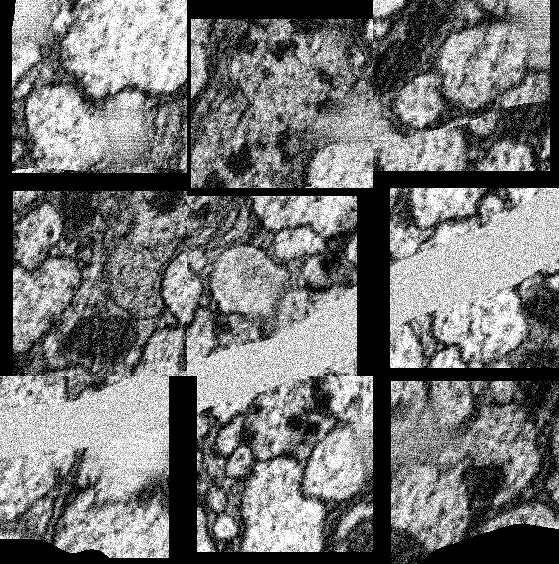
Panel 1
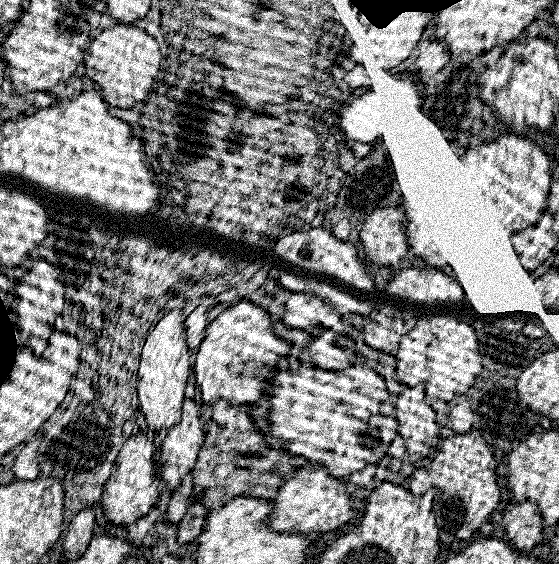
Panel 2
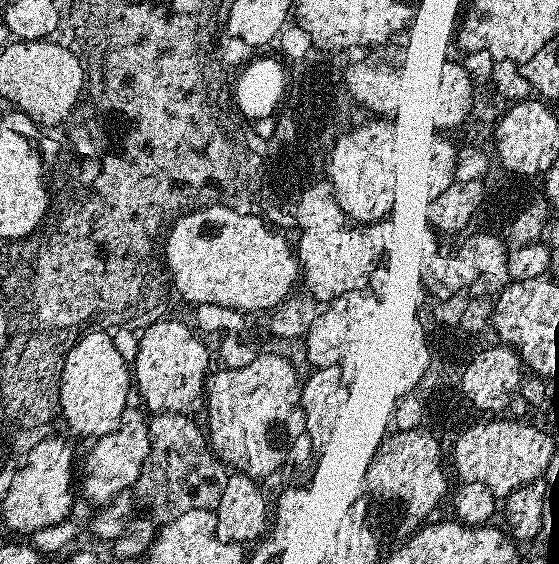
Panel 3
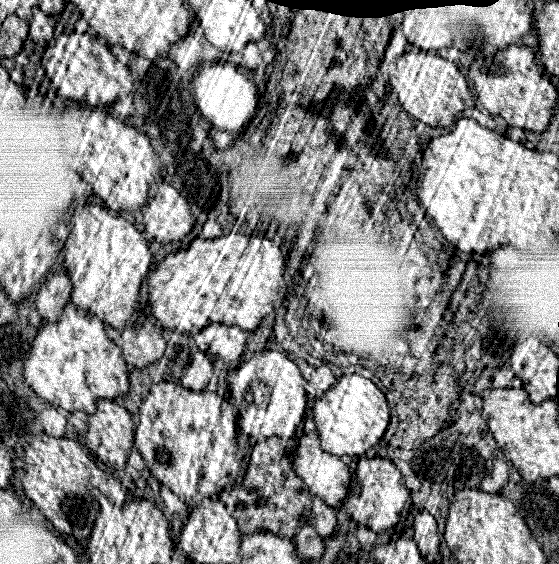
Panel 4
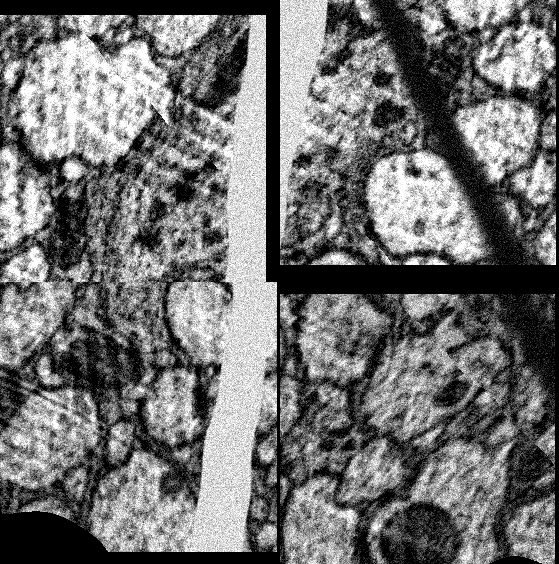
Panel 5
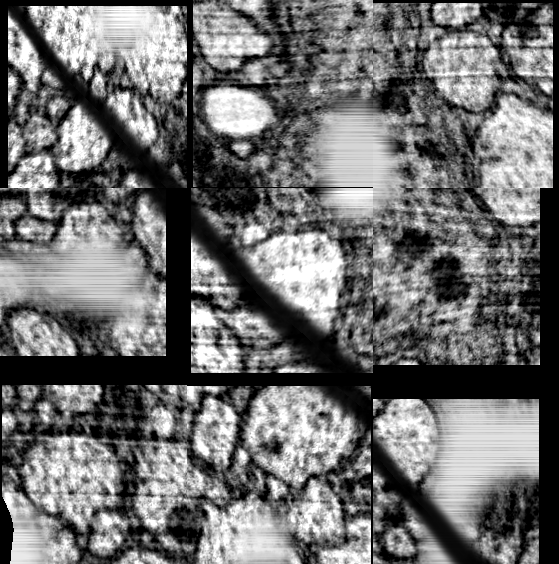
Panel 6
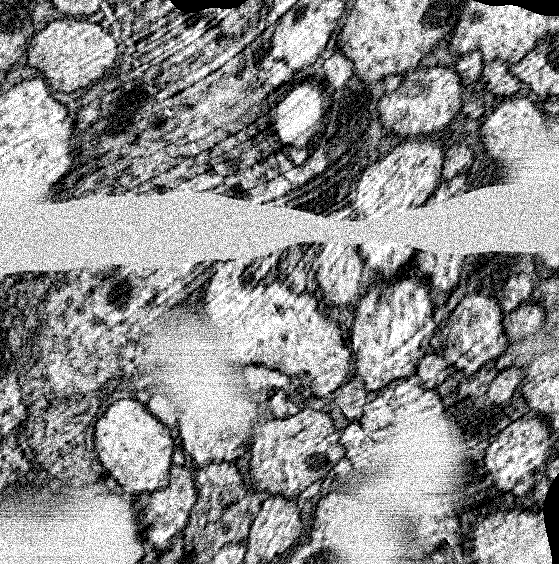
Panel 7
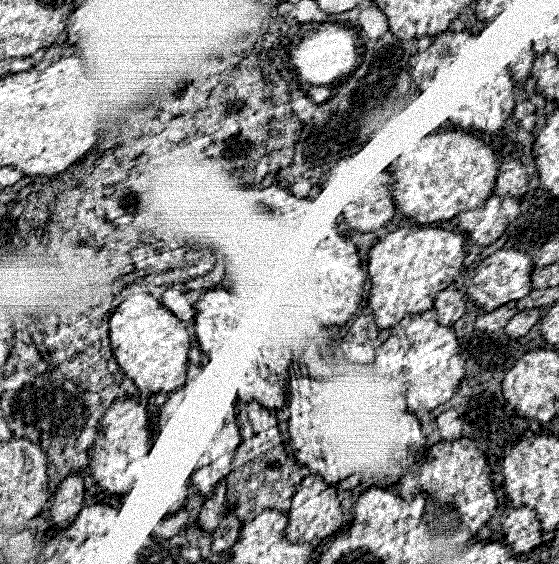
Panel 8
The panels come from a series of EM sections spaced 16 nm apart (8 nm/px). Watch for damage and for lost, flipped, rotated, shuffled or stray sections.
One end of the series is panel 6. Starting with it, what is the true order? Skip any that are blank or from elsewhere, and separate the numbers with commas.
6, 1, 4, 5, 2, 8, 7, 3

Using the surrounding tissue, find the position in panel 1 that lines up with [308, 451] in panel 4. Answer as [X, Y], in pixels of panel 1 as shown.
[204, 325]

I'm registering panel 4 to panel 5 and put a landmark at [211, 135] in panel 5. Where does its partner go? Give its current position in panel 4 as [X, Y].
[374, 184]

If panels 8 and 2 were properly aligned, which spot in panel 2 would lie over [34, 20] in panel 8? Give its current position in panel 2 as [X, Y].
[53, 49]

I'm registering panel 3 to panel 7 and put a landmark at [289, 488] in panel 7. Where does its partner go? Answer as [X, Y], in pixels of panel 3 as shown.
[253, 470]

